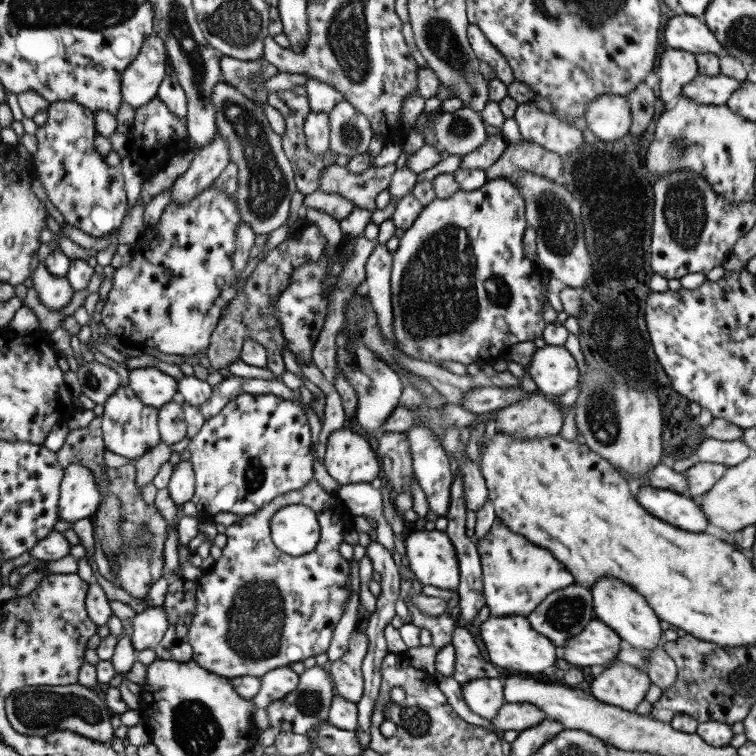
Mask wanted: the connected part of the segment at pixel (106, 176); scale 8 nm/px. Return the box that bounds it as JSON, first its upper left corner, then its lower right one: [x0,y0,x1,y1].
[31,101,126,240]

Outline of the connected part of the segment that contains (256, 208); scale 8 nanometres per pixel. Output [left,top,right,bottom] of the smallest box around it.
[210,82,296,236]

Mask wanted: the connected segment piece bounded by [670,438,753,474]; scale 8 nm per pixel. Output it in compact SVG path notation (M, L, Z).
M707 438L698 444L695 452L689 457L672 461L670 468L677 474L684 472L687 468L701 462L709 462L712 464L721 464L726 468L736 466L739 462L745 460L753 452L751 449L739 439L737 440L715 440Z

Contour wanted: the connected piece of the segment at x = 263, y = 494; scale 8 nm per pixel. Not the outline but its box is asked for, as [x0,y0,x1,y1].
[185,393,313,518]

